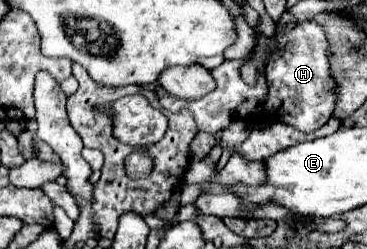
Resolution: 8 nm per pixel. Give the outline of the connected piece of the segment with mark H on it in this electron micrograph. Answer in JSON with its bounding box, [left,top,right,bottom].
[160,20,338,134]

